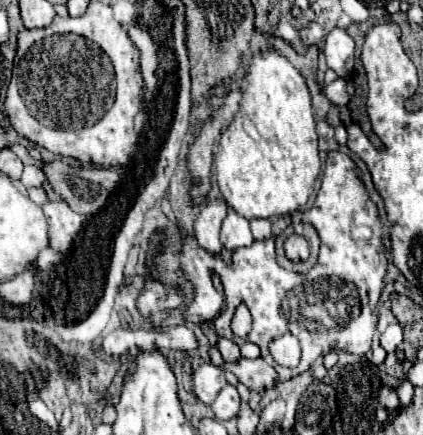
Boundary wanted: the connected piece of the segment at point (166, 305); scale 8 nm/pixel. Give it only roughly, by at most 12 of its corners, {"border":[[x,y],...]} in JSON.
{"border":[[147,282],[137,308],[159,324],[183,304],[183,296],[159,282]]}

